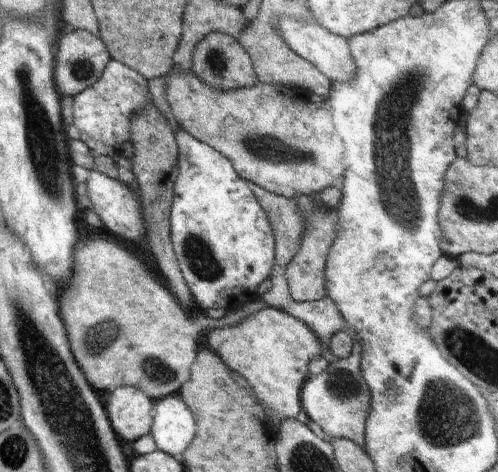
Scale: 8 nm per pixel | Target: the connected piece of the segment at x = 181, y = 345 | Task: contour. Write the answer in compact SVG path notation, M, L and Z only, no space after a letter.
M108 234L108 238L90 238L88 242L79 242L75 244L74 249L74 276L68 282L68 286L62 288L60 298L56 294L57 300L60 300L60 316L64 320L65 330L68 332L68 340L70 340L70 348L72 354L76 358L76 364L84 373L85 379L96 390L102 392L112 392L118 387L134 387L139 388L146 396L149 396L153 401L159 401L161 398L178 392L178 388L188 380L190 376L190 366L196 362L198 354L198 337L203 333L203 330L196 323L194 318L190 318L187 310L180 306L177 298L168 290L166 286L162 286L156 282L153 273L147 270L142 262L140 262L130 250L127 250L127 244L118 244L116 240L112 240L112 236Z

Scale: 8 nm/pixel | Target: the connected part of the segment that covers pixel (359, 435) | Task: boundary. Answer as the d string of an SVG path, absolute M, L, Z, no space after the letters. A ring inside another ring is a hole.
M360 354L337 359L318 376L310 377L300 393L302 408L331 439L348 439L365 448L365 426L371 409L371 392L362 376Z

